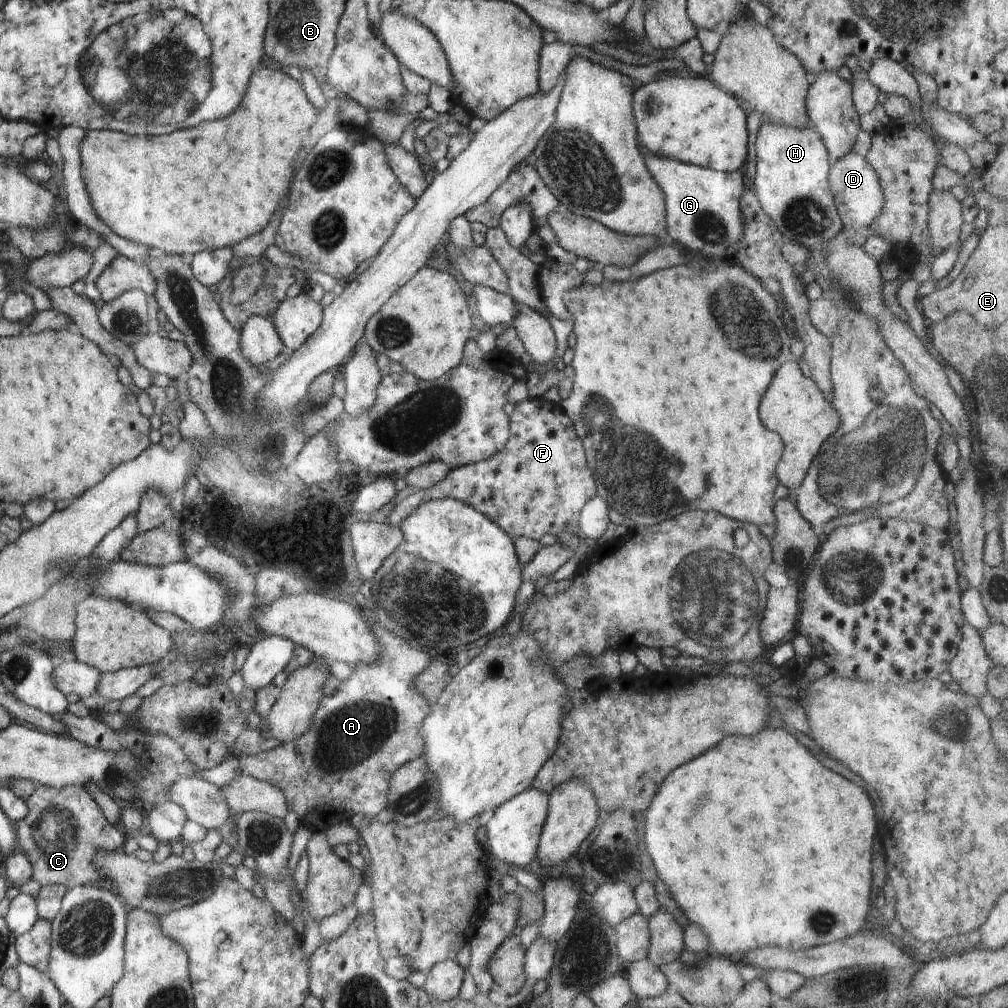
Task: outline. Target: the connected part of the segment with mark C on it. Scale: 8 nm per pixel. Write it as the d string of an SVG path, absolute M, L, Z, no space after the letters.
M37 785L26 803L30 812L14 826L18 850L26 854L32 864L31 878L40 886L62 885L66 889L92 884L101 878L92 864L94 856L100 850L116 850L124 842L124 836L108 824L84 785L67 786L62 790Z

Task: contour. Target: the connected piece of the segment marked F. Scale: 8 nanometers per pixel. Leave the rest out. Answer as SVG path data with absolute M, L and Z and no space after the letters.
M543 396L532 397L515 404L514 410L509 416L509 429L508 442L500 452L488 460L451 468L448 476L442 482L438 482L436 486L432 486L428 490L420 490L412 496L408 495L407 498L404 498L390 512L385 523L399 526L404 518L408 518L412 512L416 512L416 508L422 502L453 498L468 504L480 514L488 516L511 539L528 537L539 541L546 534L558 537L562 532L581 536L580 528L578 528L580 511L587 501L597 496L597 492L591 468L588 466L585 448L576 434L572 419L568 418L559 403L548 401Z

